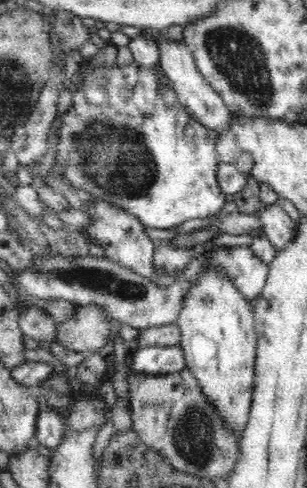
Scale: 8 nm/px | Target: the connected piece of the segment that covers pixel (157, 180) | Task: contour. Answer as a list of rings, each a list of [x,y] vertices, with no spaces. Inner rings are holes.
[[[135,62],[129,65],[113,64],[110,66],[95,66],[91,71],[83,72],[83,81],[77,87],[77,91],[73,91],[73,105],[67,109],[59,123],[59,135],[57,135],[57,149],[55,149],[55,167],[63,172],[65,181],[73,189],[79,191],[83,196],[101,199],[107,203],[112,203],[115,207],[128,211],[131,215],[138,217],[145,226],[155,227],[157,229],[169,229],[169,227],[182,224],[188,219],[207,218],[212,214],[216,214],[225,205],[226,193],[219,187],[217,181],[217,167],[219,165],[218,154],[216,153],[216,143],[218,142],[218,134],[215,130],[207,128],[205,124],[195,120],[187,110],[179,102],[179,96],[170,85],[164,85],[160,81],[155,68],[139,67]]]

